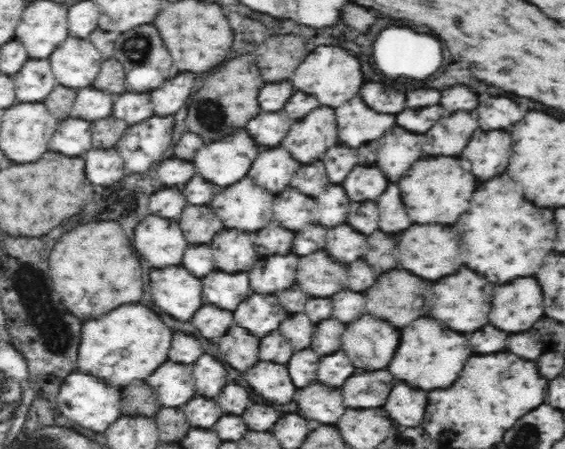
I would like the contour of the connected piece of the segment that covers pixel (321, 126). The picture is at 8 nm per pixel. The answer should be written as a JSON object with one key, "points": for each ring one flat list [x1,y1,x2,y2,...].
{"points":[[320,107,308,113,308,117,294,123,284,141,280,141,280,145,302,163,320,159,320,155,336,143,336,119,334,109,330,107]]}

